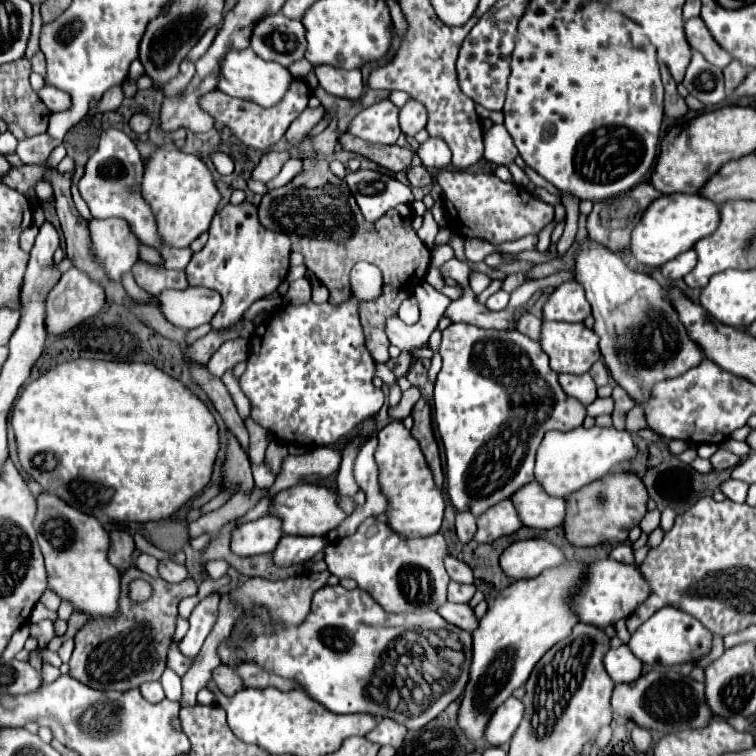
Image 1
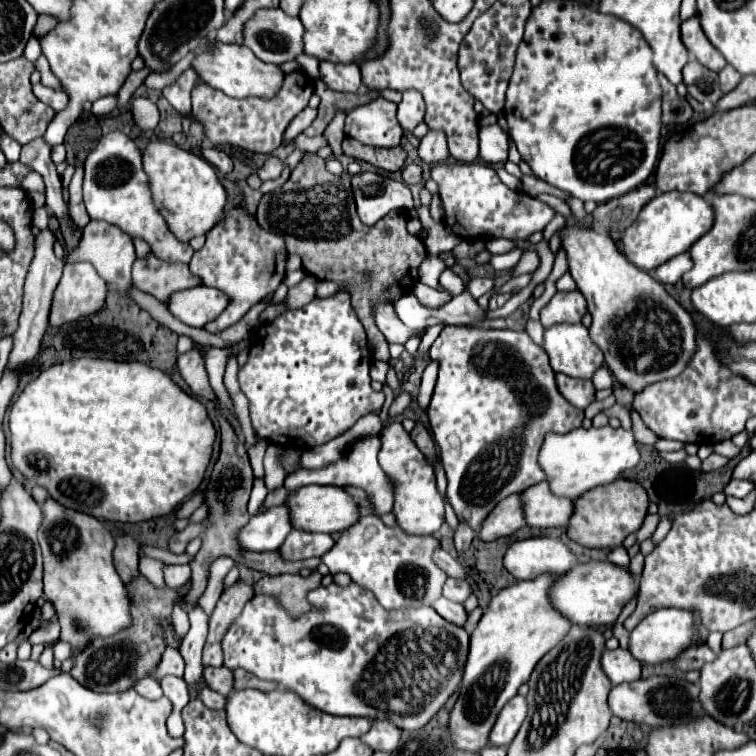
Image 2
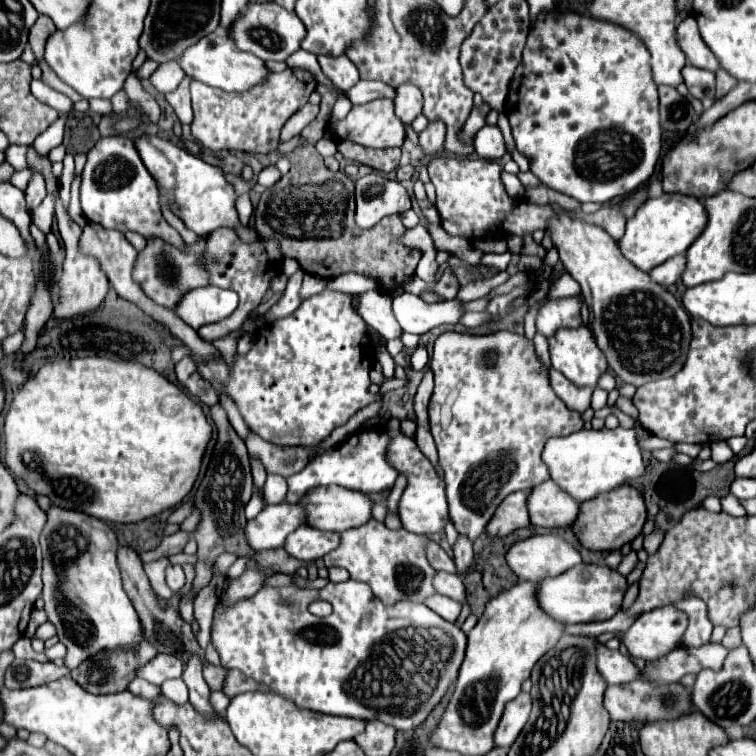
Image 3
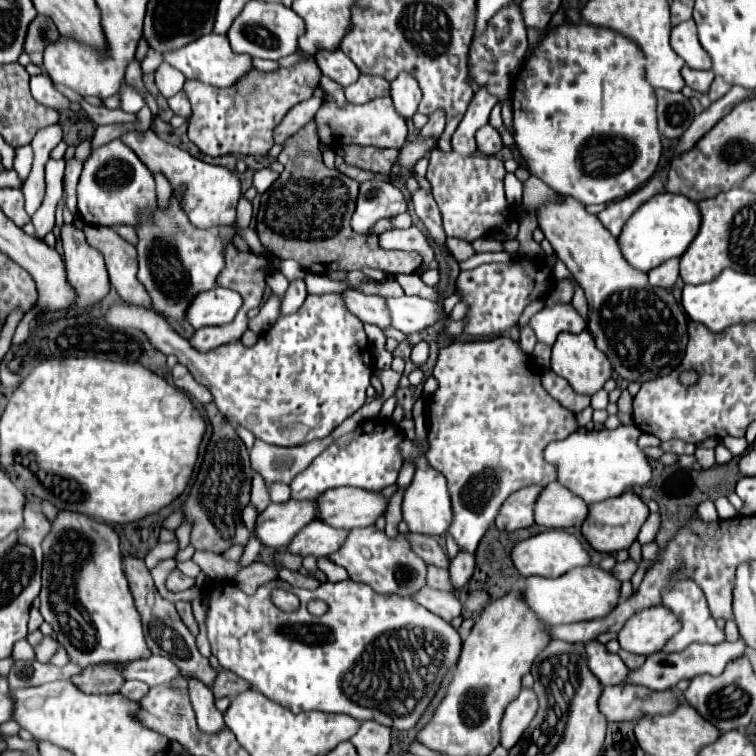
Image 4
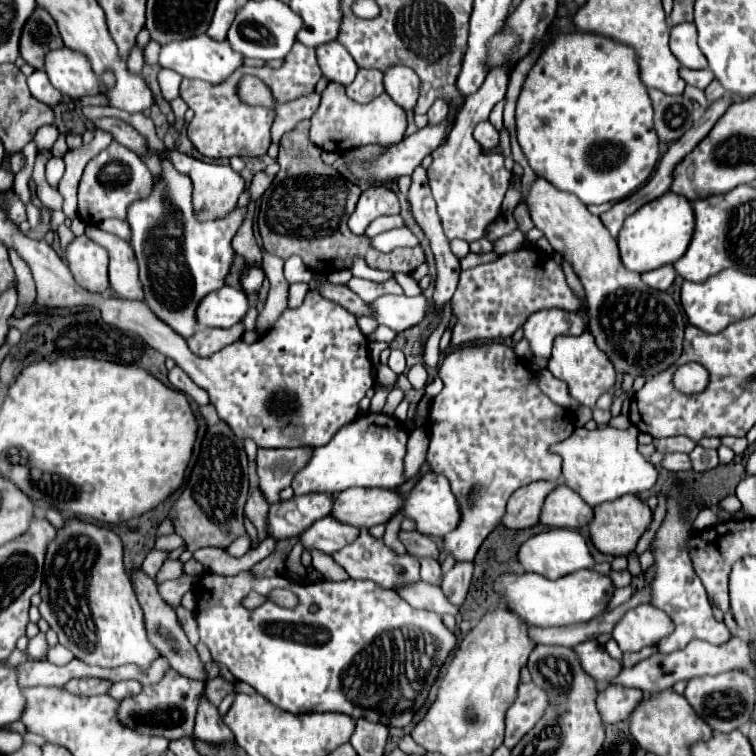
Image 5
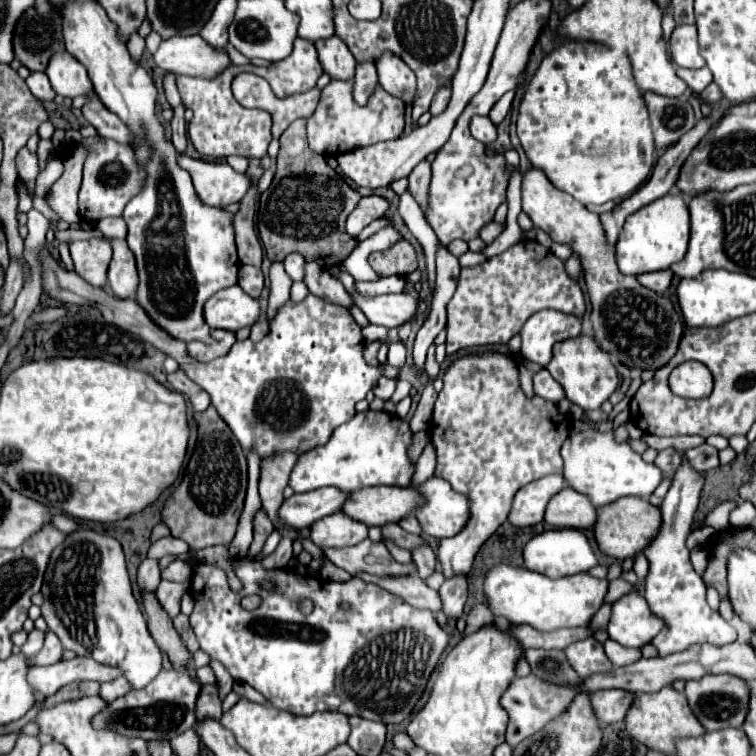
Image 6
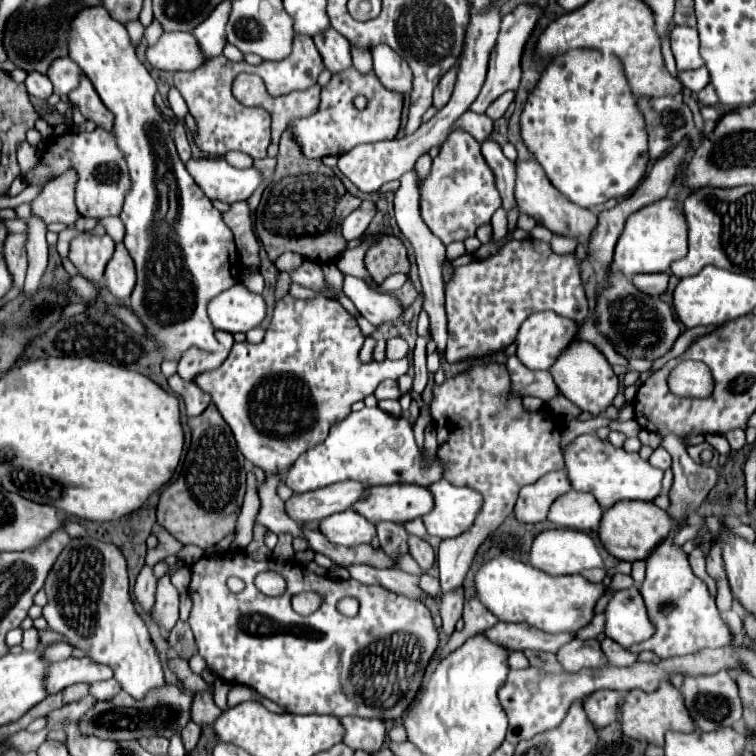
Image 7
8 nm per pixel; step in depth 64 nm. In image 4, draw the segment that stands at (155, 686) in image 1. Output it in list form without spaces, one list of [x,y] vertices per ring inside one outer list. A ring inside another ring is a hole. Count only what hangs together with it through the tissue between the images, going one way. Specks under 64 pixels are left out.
[[[128,680],[124,686],[122,686],[122,694],[124,696],[128,696],[130,700],[140,700],[140,698],[144,698],[146,694],[148,694],[148,690],[150,690],[150,686],[148,684],[144,684],[144,682],[140,682],[140,680]]]

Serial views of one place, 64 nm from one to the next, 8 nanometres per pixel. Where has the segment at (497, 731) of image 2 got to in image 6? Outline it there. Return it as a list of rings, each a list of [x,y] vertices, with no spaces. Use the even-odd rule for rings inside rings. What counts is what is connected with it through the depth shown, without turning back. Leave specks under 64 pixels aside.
[[[532,674],[528,678],[514,678],[514,682],[508,686],[508,690],[504,692],[504,696],[500,700],[504,710],[510,716],[508,730],[506,730],[506,744],[510,744],[514,748],[526,736],[530,736],[532,732],[538,732],[544,724],[548,724],[548,720],[552,720],[554,716],[564,712],[564,708],[570,704],[574,694],[576,692],[572,688],[560,688],[558,684],[548,684],[548,682],[536,680],[536,676],[532,676]]]

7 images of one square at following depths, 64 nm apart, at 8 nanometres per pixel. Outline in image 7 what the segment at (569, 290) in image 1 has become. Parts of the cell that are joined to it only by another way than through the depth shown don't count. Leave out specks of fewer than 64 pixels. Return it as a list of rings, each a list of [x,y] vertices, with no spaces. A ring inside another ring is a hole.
[[[536,312],[520,326],[516,356],[530,370],[548,370],[568,342],[574,340],[578,324],[556,312]]]

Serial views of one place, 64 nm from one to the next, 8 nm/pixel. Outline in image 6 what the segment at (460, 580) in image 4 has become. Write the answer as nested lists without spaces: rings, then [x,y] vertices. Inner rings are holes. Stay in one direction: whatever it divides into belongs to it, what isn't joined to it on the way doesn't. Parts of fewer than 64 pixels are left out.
[[[466,574],[446,578],[444,584],[440,586],[440,596],[444,600],[444,612],[450,618],[460,618],[462,616],[464,602],[466,602],[466,596],[468,596],[466,588],[468,588],[468,576]]]

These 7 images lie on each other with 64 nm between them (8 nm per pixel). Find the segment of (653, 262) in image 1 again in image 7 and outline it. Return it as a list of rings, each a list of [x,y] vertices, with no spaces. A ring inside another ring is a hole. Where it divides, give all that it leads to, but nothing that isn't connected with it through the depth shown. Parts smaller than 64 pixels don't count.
[[[662,198],[660,202],[644,206],[644,210],[628,216],[624,232],[618,238],[612,264],[628,278],[642,272],[668,272],[674,260],[686,256],[686,238],[688,228],[682,208],[678,208],[678,202],[674,202],[672,198]]]

